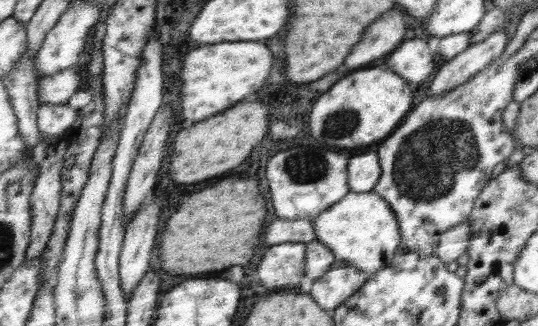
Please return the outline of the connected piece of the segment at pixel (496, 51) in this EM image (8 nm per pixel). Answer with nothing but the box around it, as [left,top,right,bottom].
[427,31,509,96]

